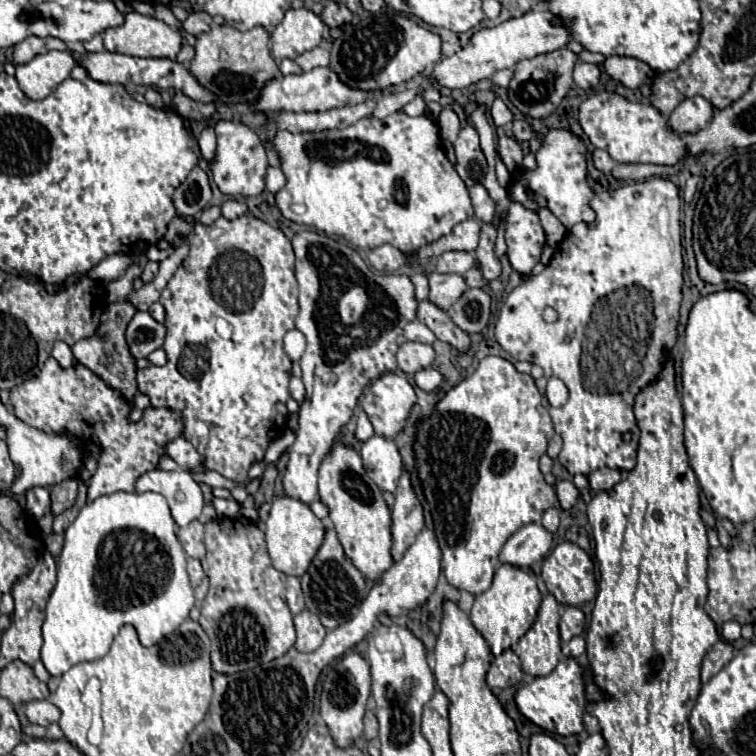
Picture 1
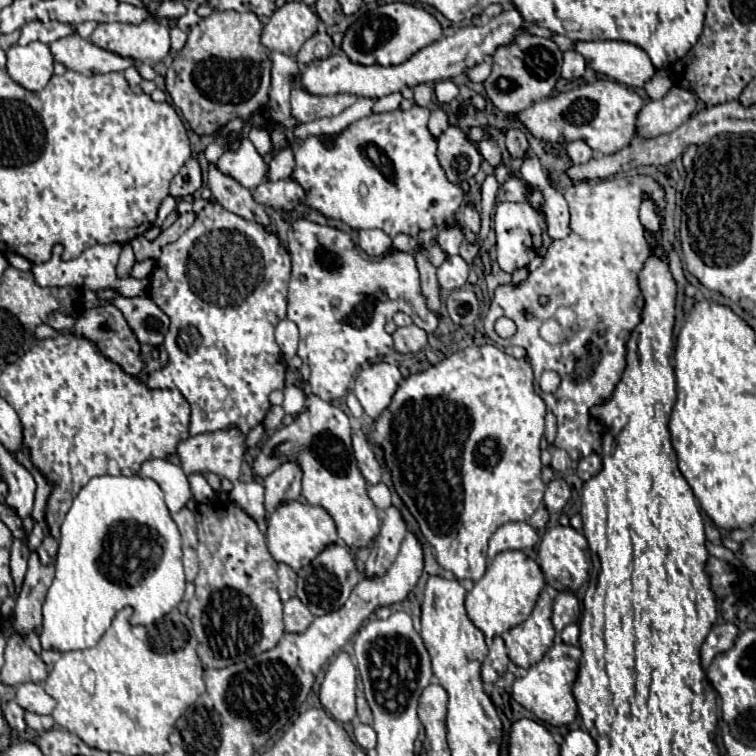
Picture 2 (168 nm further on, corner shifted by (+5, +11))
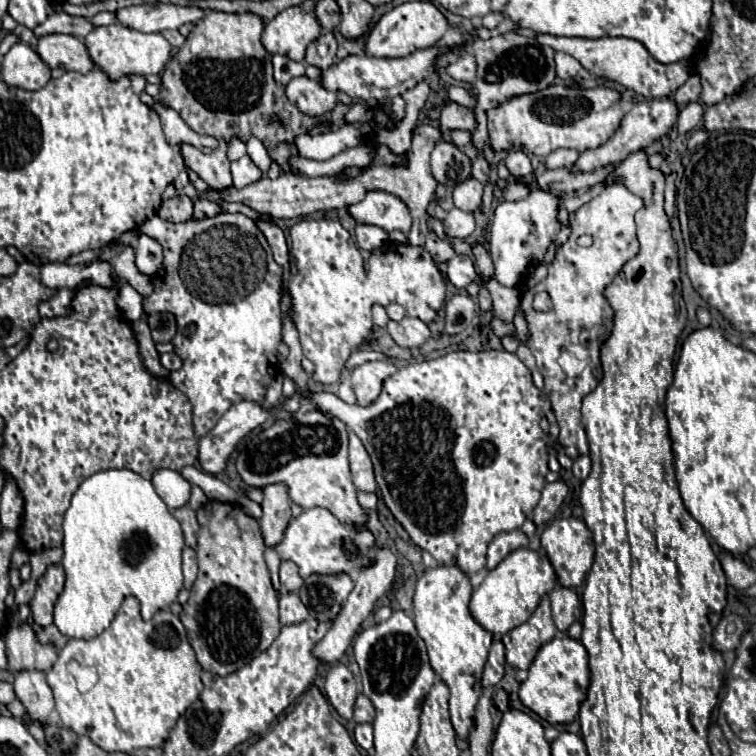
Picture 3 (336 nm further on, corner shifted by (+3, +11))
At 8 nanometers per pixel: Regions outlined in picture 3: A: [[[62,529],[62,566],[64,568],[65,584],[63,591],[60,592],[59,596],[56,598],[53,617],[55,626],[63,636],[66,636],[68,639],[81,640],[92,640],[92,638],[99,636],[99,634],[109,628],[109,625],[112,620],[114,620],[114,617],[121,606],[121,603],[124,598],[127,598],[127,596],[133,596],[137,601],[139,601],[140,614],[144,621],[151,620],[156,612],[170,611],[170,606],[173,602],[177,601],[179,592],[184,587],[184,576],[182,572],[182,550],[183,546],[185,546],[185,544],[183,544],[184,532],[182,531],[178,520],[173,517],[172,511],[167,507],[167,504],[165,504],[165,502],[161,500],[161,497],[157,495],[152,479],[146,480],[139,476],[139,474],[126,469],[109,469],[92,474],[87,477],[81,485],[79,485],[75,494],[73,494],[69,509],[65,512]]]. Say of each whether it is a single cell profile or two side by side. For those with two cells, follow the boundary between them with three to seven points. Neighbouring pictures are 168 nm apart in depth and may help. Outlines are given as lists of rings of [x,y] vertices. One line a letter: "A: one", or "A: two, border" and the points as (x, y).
A: one

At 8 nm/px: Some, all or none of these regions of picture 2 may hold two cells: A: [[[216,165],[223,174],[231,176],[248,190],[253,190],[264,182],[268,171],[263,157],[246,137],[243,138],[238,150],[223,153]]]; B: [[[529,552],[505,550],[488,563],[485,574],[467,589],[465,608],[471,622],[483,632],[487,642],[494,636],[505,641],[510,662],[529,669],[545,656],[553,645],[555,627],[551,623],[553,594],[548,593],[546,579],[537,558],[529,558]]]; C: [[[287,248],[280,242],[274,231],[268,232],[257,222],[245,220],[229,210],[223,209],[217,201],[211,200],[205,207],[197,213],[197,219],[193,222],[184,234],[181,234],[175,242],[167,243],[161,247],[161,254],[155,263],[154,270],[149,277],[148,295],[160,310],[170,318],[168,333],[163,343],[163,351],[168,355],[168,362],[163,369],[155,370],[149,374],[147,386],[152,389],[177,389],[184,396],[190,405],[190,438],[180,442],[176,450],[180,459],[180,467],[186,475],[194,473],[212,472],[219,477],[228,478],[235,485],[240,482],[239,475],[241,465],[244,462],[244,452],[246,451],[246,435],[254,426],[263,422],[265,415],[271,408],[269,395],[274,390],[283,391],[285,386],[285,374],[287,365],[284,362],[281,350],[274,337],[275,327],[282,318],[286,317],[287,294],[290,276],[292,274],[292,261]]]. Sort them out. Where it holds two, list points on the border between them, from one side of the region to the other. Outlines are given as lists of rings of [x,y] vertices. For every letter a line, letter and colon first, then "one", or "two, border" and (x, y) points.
A: one
B: two, border (546, 588), (538, 594), (529, 615), (523, 621), (499, 635)
C: two, border (245, 435), (236, 426), (231, 424), (221, 429), (190, 436)

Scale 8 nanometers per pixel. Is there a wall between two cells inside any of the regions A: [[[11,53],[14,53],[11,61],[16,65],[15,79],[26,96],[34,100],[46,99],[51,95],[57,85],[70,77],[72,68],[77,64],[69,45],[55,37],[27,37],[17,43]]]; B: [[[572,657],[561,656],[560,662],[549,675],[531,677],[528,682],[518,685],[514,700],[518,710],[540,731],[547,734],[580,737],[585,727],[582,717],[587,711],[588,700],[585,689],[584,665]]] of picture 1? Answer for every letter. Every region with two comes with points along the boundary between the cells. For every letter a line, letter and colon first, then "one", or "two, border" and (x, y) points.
A: two, border (68, 48), (64, 50), (53, 49), (36, 54), (29, 61), (16, 66)
B: one

